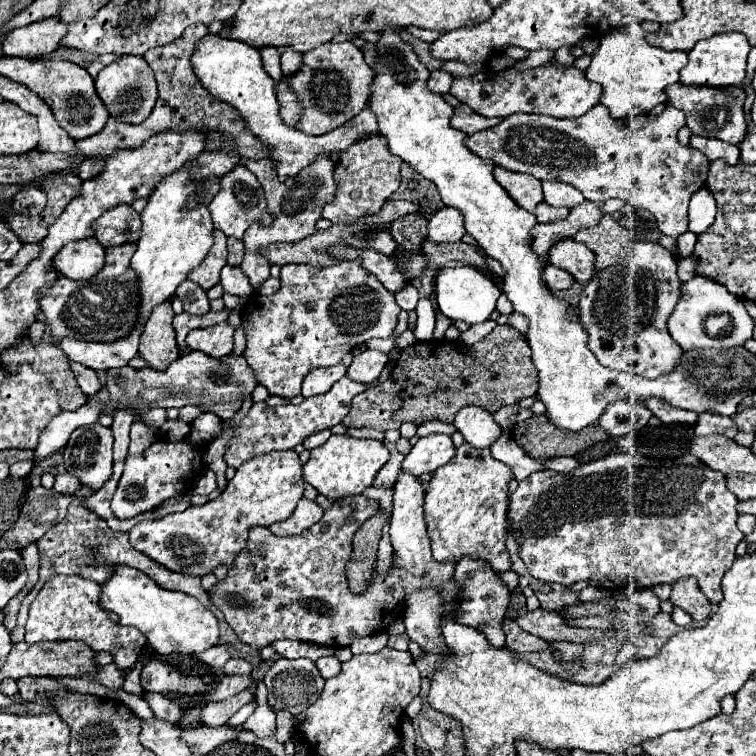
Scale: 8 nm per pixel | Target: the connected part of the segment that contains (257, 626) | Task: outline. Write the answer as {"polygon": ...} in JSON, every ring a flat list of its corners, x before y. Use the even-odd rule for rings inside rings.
{"polygon":[[350,496,336,500,332,508,324,512,322,520,314,524,308,532,304,532,304,536,280,538,272,534,268,528,252,528,248,536,248,548,240,552,236,564,228,570,226,580,218,582,212,588,210,600,224,612,226,622,232,626,238,638,258,650,282,638,338,648,338,646,350,646,356,638,384,632,400,618,402,608,406,608,408,592,422,588,424,582,394,562,386,574,378,572,378,576,374,576,368,582,368,588,362,594,350,592,344,564,348,562,352,552,352,536,378,510,380,510,378,500,368,500,364,496]]}

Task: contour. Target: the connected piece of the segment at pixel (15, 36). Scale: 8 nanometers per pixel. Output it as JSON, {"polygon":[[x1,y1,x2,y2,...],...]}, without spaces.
{"polygon":[[60,16,44,18,32,22,28,26,16,28,4,40,4,54,6,56,20,56,20,58,42,58,52,54,62,46,62,38,66,36,66,24]]}

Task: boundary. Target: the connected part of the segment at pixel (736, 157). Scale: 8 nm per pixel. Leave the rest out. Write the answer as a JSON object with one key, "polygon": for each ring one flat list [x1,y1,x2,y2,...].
{"polygon":[[692,136,690,146,700,150,704,156,710,160,724,160,726,164,738,164,740,162,740,148,732,146,728,142,720,142,716,138,702,138,702,136]]}

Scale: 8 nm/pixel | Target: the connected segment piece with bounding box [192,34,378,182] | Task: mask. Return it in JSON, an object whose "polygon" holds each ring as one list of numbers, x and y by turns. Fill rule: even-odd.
{"polygon":[[206,34,196,44,196,50,192,52,192,70,198,76,204,90,208,90,212,98,232,106,246,122,250,134,254,134,270,150,268,158,274,162,280,182,284,182,286,178,294,178,302,168,310,166,320,154,344,152,352,144,364,138,370,138,378,132,376,116,370,104,366,104,366,108,358,116,354,116,346,124,322,136,308,136,308,134,288,128,278,116,280,106,274,92,274,80,264,72,260,52,244,42,220,38,216,34]]}

